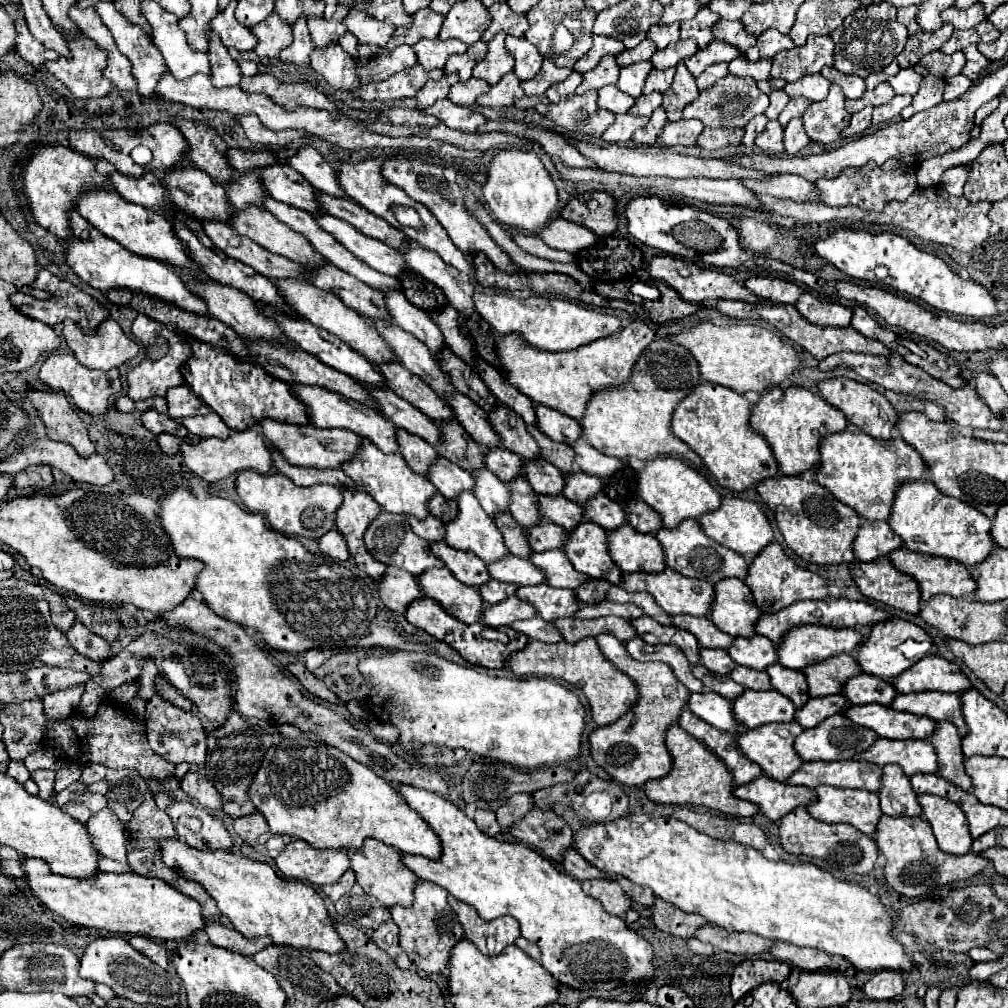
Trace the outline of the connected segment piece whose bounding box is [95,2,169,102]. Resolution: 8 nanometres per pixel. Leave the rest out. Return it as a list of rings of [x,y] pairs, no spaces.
[[[99,2],[97,6],[95,6],[95,10],[97,10],[97,14],[101,16],[101,20],[103,20],[103,24],[111,30],[111,34],[113,34],[113,38],[115,38],[115,44],[119,46],[119,50],[129,58],[129,62],[133,64],[133,76],[137,78],[137,82],[139,82],[139,96],[141,98],[151,98],[151,100],[161,100],[157,94],[155,94],[155,86],[157,86],[157,82],[163,78],[163,74],[165,72],[169,72],[169,68],[167,68],[167,64],[163,62],[163,56],[159,56],[159,50],[147,40],[147,36],[143,34],[143,30],[139,28],[139,26],[135,26],[135,24],[131,24],[131,22],[127,22],[127,18],[125,16],[121,16],[117,10],[115,10],[115,6],[113,6],[113,2]]]

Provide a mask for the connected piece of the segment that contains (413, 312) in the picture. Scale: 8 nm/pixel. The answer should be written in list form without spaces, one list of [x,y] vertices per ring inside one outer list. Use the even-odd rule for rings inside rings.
[[[387,292],[385,302],[393,316],[393,322],[397,322],[399,328],[403,328],[403,330],[411,332],[415,338],[423,340],[423,344],[427,344],[427,348],[433,356],[435,356],[435,352],[443,352],[443,348],[445,348],[443,334],[441,334],[439,326],[433,324],[433,318],[427,312],[423,312],[421,308],[415,308],[415,304],[411,304],[403,296],[403,292]]]

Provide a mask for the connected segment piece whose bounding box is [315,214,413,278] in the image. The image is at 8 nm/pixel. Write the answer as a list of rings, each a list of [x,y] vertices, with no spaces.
[[[323,214],[315,220],[323,230],[333,234],[349,252],[353,252],[359,260],[363,260],[371,268],[375,268],[387,276],[395,276],[395,278],[399,278],[399,272],[413,272],[411,268],[407,268],[403,256],[399,256],[399,250],[393,250],[387,244],[383,244],[381,240],[369,238],[369,236],[357,232],[351,224],[339,220],[335,216],[329,216],[329,214]]]

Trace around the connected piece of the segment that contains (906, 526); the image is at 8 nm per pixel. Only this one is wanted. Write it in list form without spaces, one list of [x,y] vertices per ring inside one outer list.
[[[923,478],[899,486],[891,508],[889,526],[903,538],[905,548],[921,554],[953,558],[969,568],[981,564],[981,560],[991,554],[995,544],[991,538],[991,518],[971,508],[971,504],[939,492],[931,480]]]

